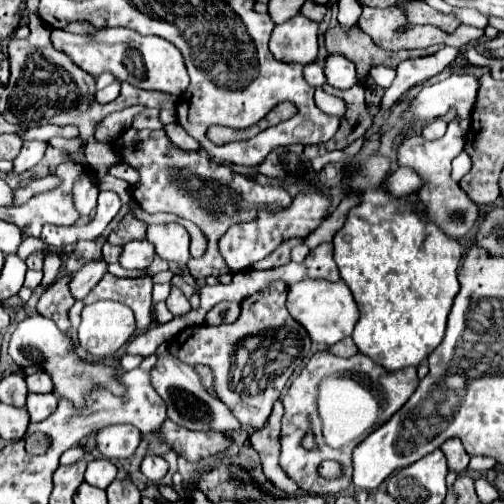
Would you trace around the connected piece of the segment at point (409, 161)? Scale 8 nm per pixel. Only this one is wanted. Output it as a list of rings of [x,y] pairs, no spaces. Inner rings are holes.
[[[456,118],[449,123],[447,133],[441,139],[427,141],[421,135],[413,135],[405,139],[397,149],[397,163],[403,167],[411,167],[423,179],[423,185],[415,193],[425,205],[425,213],[451,239],[465,237],[479,219],[479,205],[469,199],[469,195],[459,187],[457,181],[451,179],[451,161],[463,151],[466,140],[465,131],[461,129],[459,119]]]

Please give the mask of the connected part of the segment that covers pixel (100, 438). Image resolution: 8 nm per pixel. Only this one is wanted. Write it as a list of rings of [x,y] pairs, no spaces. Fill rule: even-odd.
[[[121,423],[121,425],[107,425],[97,431],[95,443],[103,457],[107,459],[127,459],[135,453],[139,445],[141,433],[137,427]]]

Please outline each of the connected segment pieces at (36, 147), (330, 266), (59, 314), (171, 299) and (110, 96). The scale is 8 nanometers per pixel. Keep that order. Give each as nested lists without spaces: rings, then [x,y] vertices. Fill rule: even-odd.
[[[25,141],[19,157],[13,161],[13,171],[23,173],[23,171],[35,167],[45,153],[45,145],[47,145],[45,141]]]
[[[323,243],[317,249],[313,249],[305,259],[307,275],[311,279],[327,279],[327,281],[339,281],[339,269],[333,261],[333,243]]]
[[[65,275],[65,277],[57,279],[55,283],[51,283],[37,303],[37,311],[41,315],[53,319],[63,333],[67,333],[71,327],[69,309],[75,303],[75,299],[69,291],[69,281],[71,281],[71,275]]]
[[[171,287],[171,295],[167,297],[167,307],[173,315],[181,315],[181,313],[187,313],[191,307],[189,307],[189,299],[183,295],[183,291],[179,287]]]
[[[113,81],[113,83],[111,83],[109,87],[105,87],[103,91],[97,91],[97,101],[99,101],[99,103],[111,103],[113,99],[117,99],[119,91],[121,91],[121,83]]]

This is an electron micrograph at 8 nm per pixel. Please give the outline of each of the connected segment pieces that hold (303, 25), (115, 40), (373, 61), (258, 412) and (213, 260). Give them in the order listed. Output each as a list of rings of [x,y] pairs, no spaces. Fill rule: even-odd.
[[[297,13],[289,21],[275,25],[269,49],[285,63],[309,65],[317,59],[317,23]]]
[[[99,27],[95,33],[73,35],[63,29],[51,31],[51,43],[59,51],[71,57],[71,61],[85,73],[97,77],[105,71],[121,83],[131,83],[139,89],[155,89],[179,97],[189,85],[189,77],[183,65],[183,55],[169,41],[157,35],[139,35],[129,27]]]
[[[339,25],[329,29],[325,33],[325,49],[329,55],[339,53],[343,57],[347,57],[349,61],[355,63],[357,71],[359,71],[359,79],[363,79],[363,75],[369,73],[371,67],[375,65],[385,65],[395,69],[399,61],[405,59],[413,59],[413,57],[421,57],[421,55],[429,55],[435,53],[437,49],[441,49],[443,45],[435,45],[423,51],[385,51],[377,45],[371,43],[371,37],[365,35],[361,29],[349,27],[349,29],[341,29]]]
[[[275,281],[275,283],[259,289],[255,295],[247,297],[241,303],[241,315],[235,323],[219,325],[219,327],[203,325],[203,323],[193,325],[193,327],[183,329],[169,343],[169,353],[175,355],[179,361],[183,361],[187,365],[203,364],[213,367],[219,399],[231,409],[231,413],[239,419],[241,425],[249,425],[253,429],[261,429],[267,423],[273,403],[281,395],[287,379],[291,377],[295,367],[301,363],[303,355],[307,355],[311,349],[309,333],[305,331],[305,327],[301,323],[297,323],[289,315],[287,307],[285,307],[285,299],[287,299],[287,283]]]
[[[129,129],[115,139],[115,149],[127,165],[139,169],[141,179],[135,187],[131,187],[131,197],[141,205],[143,211],[173,213],[181,219],[193,221],[207,235],[209,247],[205,257],[189,261],[189,271],[195,279],[231,273],[229,267],[225,267],[217,247],[227,227],[233,223],[245,223],[245,219],[253,219],[253,211],[257,211],[257,207],[273,207],[279,211],[281,207],[287,207],[291,199],[283,185],[261,185],[231,171],[229,167],[215,167],[205,155],[179,151],[179,147],[173,145],[161,129],[137,131],[137,139],[135,129]],[[189,167],[193,167],[193,171],[189,171]]]

